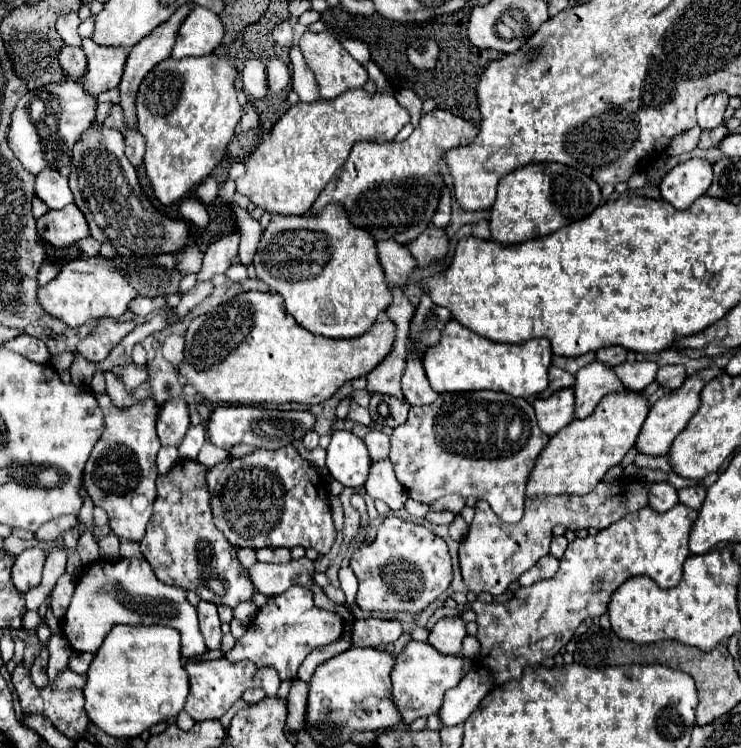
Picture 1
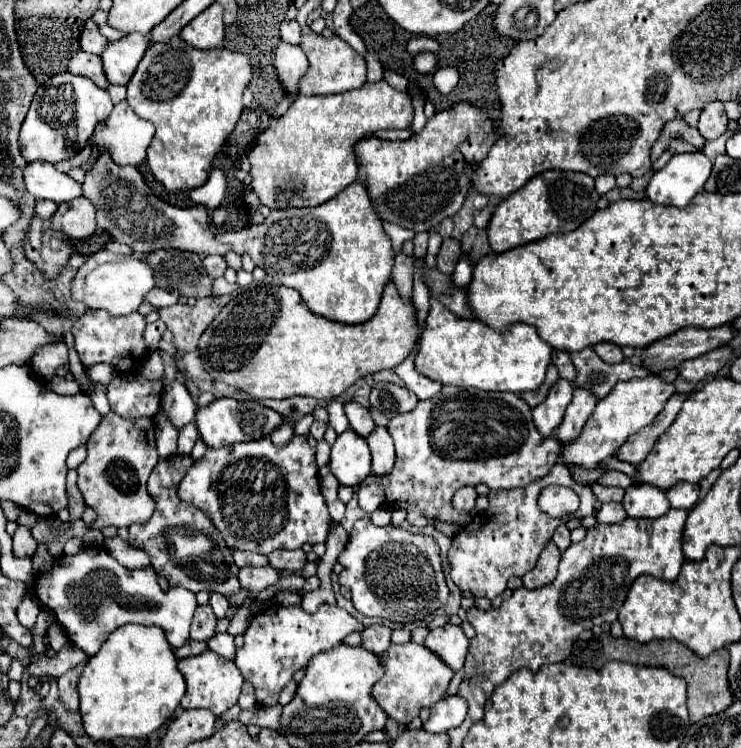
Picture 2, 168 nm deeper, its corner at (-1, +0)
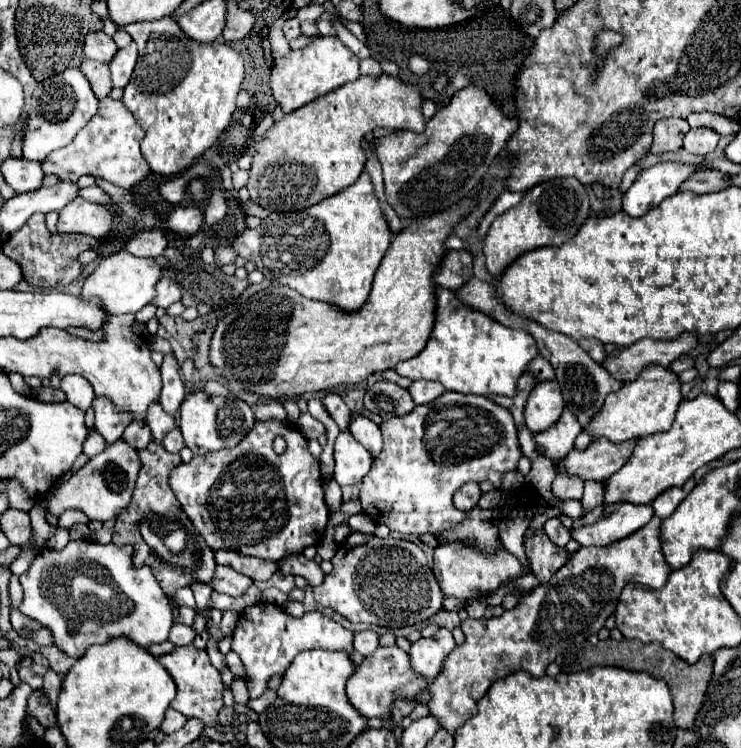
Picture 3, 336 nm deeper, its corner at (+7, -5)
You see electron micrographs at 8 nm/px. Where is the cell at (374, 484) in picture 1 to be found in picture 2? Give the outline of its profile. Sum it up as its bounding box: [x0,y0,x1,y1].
[366,425,394,475]

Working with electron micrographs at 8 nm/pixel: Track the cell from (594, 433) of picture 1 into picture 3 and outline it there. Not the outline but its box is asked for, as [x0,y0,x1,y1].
[584,366,682,444]

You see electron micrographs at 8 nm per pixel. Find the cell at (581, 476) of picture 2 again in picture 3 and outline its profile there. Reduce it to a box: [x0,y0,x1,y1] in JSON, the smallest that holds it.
[552,472,584,500]

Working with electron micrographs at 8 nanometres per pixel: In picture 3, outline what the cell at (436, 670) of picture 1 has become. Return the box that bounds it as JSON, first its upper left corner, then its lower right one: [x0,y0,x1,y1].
[346,646,428,720]

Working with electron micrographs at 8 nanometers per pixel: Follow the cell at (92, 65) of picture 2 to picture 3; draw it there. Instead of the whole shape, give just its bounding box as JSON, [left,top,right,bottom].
[78,60,112,100]

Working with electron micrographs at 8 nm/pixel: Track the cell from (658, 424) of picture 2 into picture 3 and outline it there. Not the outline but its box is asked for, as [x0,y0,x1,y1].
[558,438,638,482]

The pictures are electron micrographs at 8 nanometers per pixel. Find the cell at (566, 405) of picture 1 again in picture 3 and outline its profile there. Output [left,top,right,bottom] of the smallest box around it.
[526,382,564,434]

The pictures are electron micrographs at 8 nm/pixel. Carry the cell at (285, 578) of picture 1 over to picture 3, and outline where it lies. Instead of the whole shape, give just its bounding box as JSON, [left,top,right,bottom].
[212,566,252,598]

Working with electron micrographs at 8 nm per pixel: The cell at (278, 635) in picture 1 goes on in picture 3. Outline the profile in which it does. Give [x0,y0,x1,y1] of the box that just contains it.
[232,602,354,698]

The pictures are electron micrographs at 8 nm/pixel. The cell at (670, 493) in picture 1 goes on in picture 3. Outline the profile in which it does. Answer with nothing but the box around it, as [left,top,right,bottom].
[572,502,654,546]

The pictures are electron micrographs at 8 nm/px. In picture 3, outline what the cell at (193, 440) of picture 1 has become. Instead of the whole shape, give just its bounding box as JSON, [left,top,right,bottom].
[162,428,184,452]

